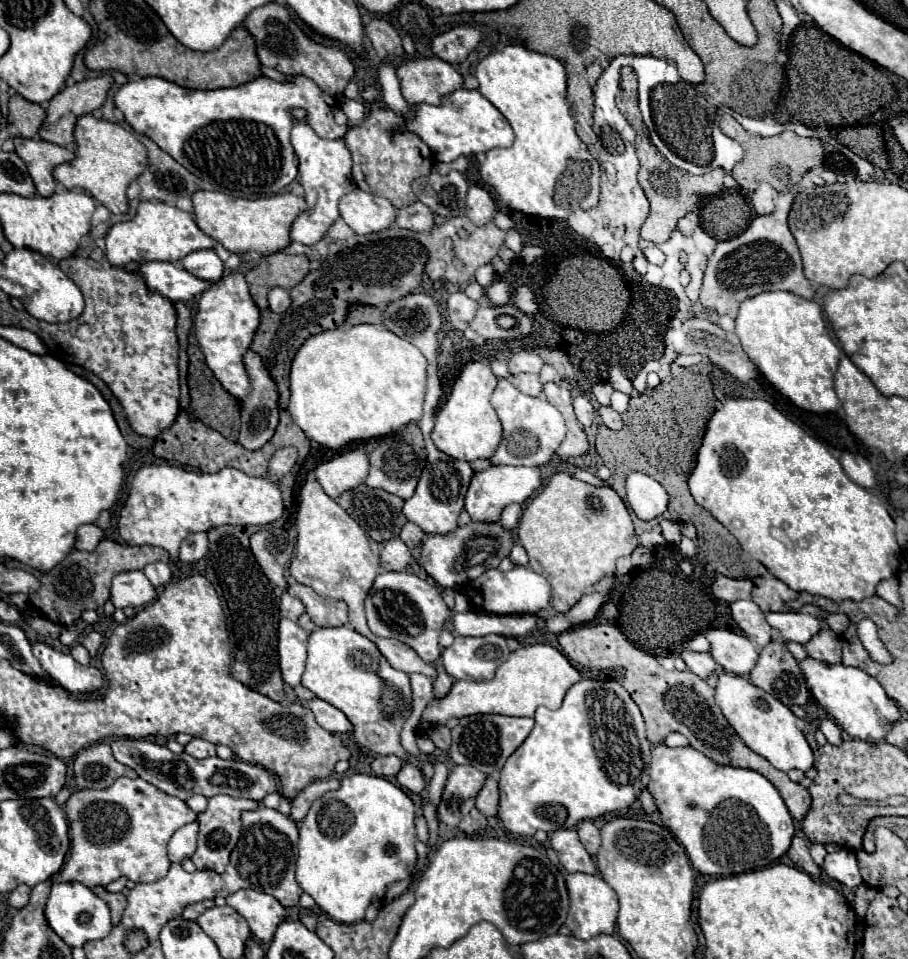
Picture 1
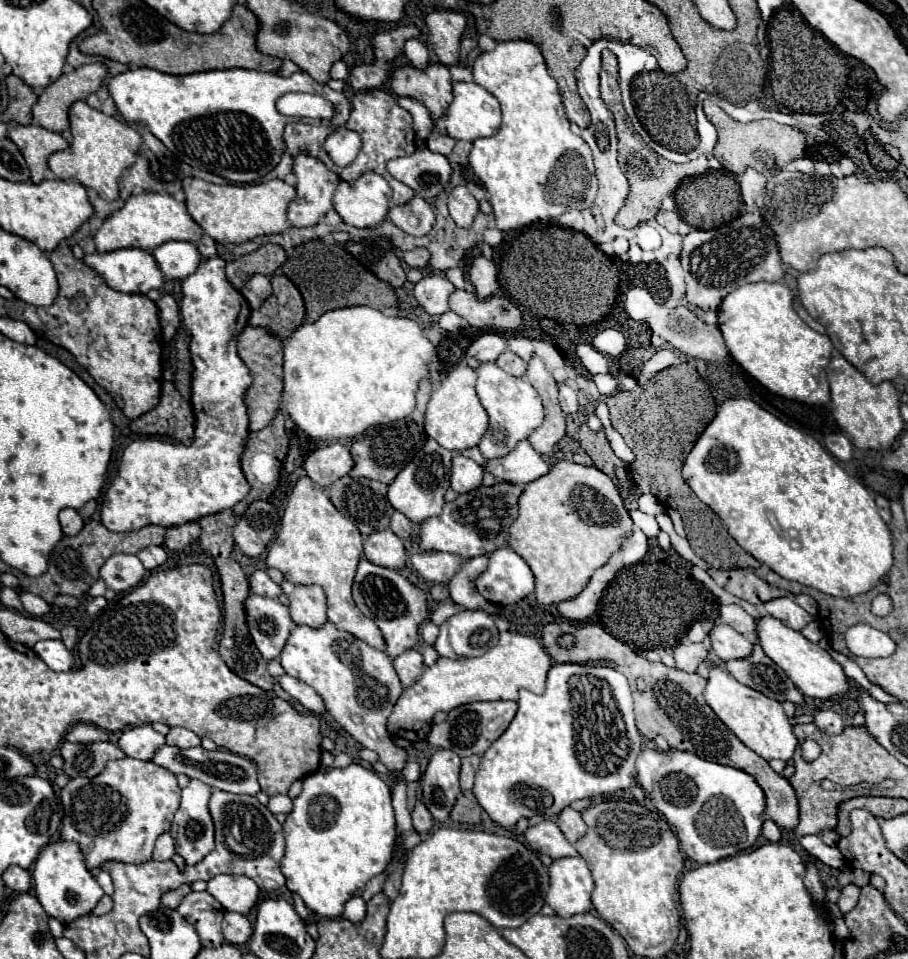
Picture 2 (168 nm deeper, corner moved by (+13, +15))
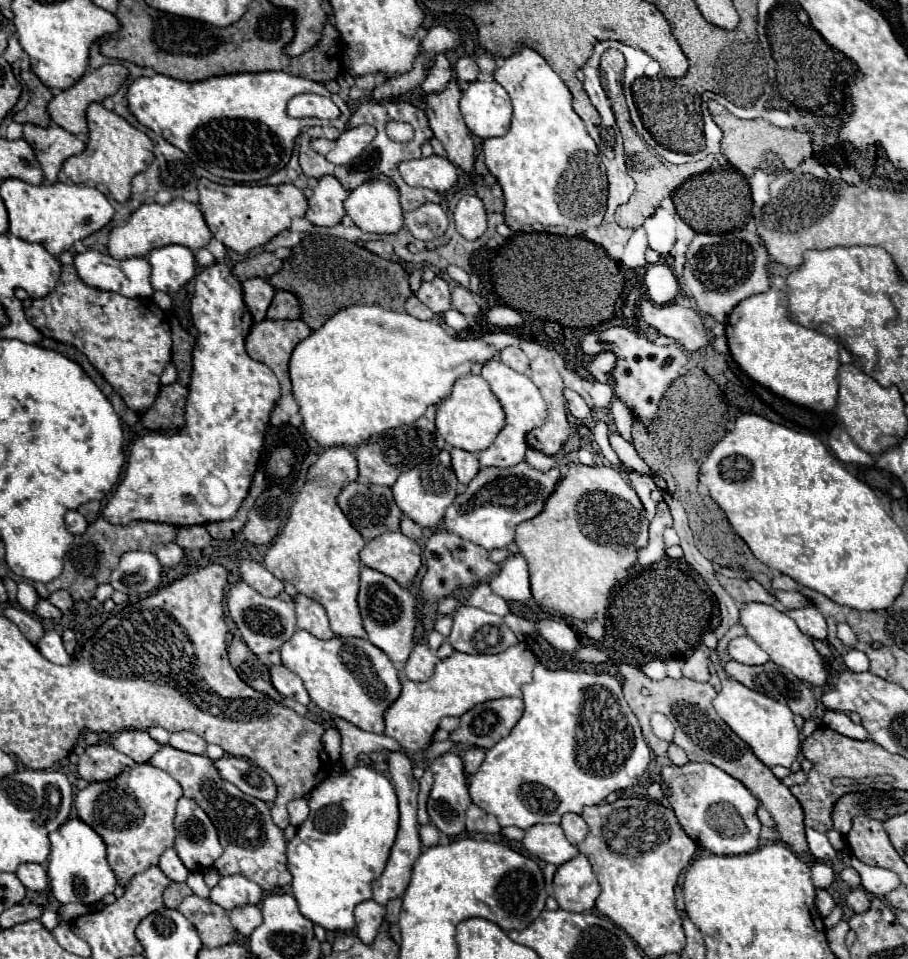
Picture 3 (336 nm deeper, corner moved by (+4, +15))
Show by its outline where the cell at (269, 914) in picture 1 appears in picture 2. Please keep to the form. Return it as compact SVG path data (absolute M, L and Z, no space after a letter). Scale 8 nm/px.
M216 875L208 881L206 889L226 911L248 915L256 905L258 885L250 877L242 875Z

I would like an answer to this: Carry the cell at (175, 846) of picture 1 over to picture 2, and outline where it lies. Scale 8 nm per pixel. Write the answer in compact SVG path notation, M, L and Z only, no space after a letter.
M164 833L164 835L158 837L158 841L156 841L156 849L154 849L152 859L154 859L154 861L170 861L174 853L176 853L174 841L172 841L170 833Z

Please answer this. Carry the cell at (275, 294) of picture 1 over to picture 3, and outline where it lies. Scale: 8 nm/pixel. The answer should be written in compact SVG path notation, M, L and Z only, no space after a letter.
M257 277L257 279L243 281L243 299L245 299L255 321L265 319L273 295L275 295L275 289L267 279Z

